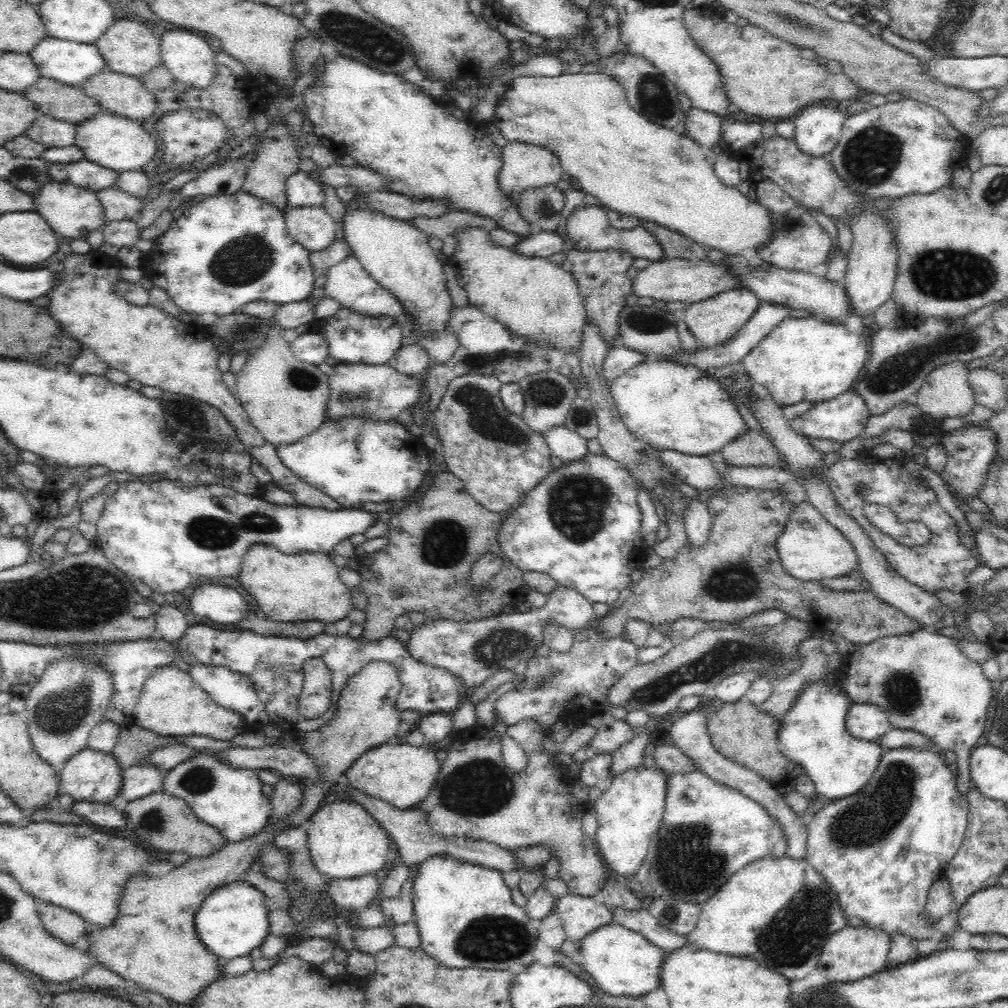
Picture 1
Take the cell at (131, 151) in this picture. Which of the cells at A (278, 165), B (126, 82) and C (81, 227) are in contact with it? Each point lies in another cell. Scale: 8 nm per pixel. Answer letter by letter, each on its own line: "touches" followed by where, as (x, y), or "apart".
A: apart
B: touches (122, 116)
C: apart

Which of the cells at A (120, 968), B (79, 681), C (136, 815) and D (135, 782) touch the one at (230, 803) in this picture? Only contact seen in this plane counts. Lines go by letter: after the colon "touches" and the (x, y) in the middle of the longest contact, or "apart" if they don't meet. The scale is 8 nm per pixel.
A: touches (246, 838)
B: apart
C: touches (195, 815)
D: touches (161, 782)

